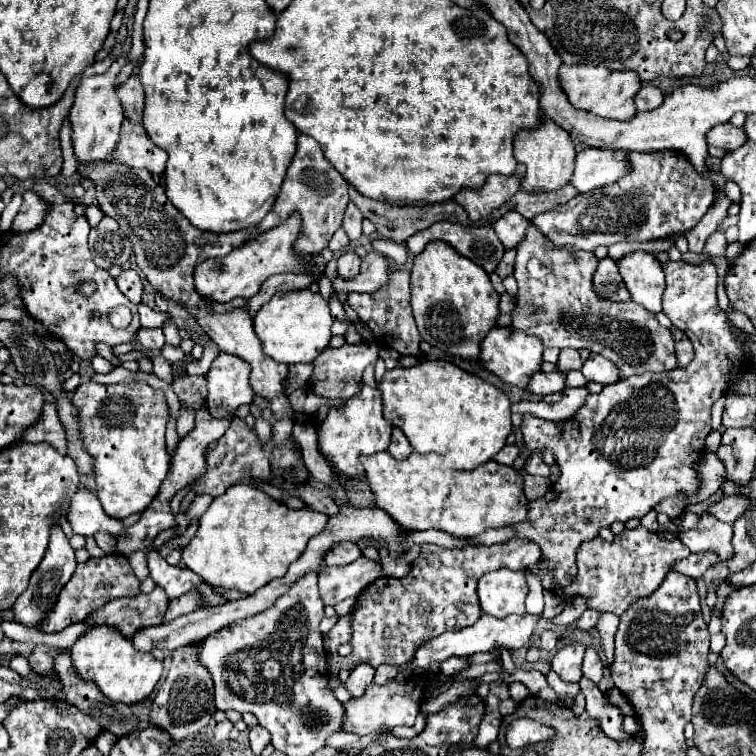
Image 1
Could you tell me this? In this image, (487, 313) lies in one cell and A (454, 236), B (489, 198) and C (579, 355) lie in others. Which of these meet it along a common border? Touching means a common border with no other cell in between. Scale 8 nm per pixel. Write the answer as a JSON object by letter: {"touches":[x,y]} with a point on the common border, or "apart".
{"A":{"touches":[456,251]},"B":"apart","C":"apart"}

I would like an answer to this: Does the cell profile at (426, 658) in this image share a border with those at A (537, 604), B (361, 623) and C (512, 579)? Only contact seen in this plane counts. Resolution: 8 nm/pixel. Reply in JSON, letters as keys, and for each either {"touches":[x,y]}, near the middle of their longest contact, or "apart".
{"A":{"touches":[533,614]},"B":{"touches":[445,632]},"C":{"touches":[504,616]}}

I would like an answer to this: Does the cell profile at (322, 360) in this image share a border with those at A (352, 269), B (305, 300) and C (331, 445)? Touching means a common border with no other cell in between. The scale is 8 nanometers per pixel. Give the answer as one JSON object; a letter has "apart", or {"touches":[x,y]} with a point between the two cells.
{"A":"apart","B":{"touches":[320,352]},"C":{"touches":[354,394]}}

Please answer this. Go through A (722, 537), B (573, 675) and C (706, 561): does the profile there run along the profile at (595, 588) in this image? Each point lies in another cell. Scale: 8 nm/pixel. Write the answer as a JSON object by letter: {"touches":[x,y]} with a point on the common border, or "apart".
{"A":{"touches":[684,544]},"B":"apart","C":{"touches":[679,559]}}

